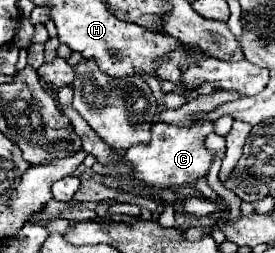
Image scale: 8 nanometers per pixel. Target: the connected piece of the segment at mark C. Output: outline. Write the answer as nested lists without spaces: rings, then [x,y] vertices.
[[[213,123],[203,125],[189,125],[189,127],[175,127],[175,125],[155,125],[151,127],[151,139],[149,143],[137,143],[129,147],[123,155],[127,173],[115,175],[115,179],[133,179],[139,183],[145,183],[147,187],[155,189],[171,189],[195,183],[199,177],[203,177],[209,171],[213,153],[205,149],[203,139],[213,131]]]

